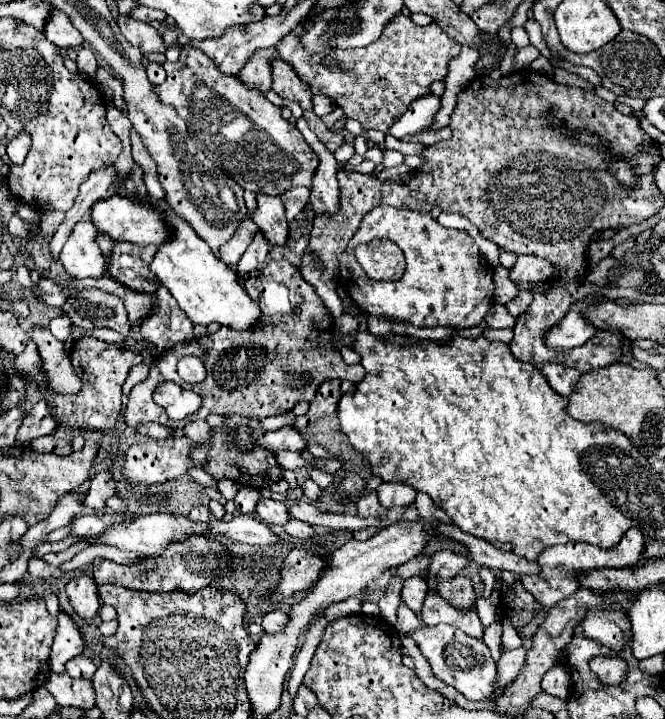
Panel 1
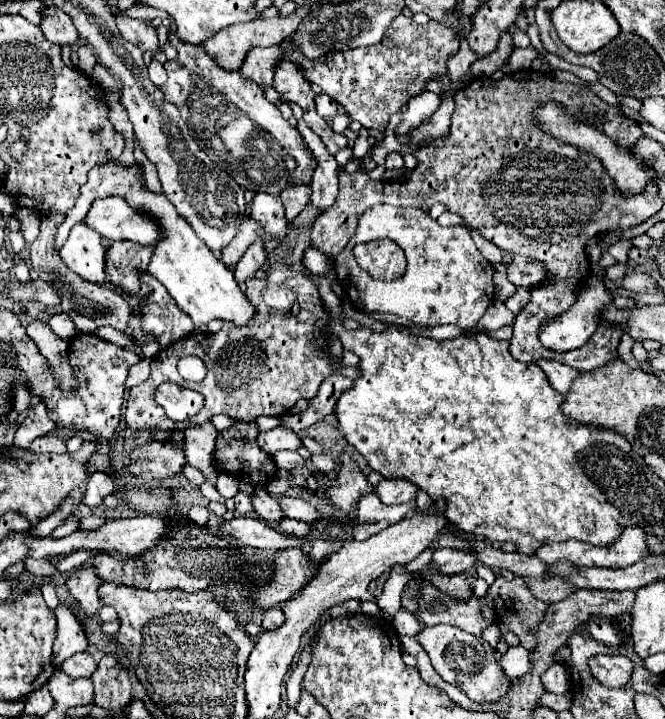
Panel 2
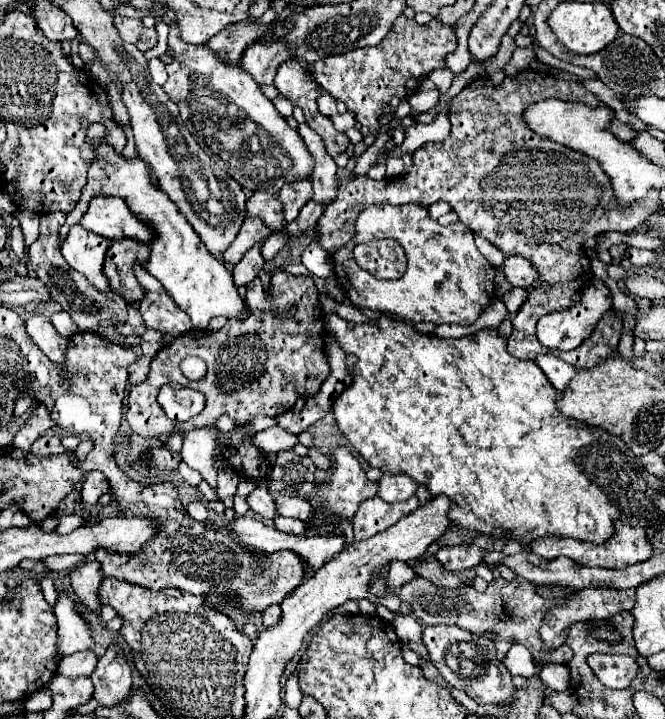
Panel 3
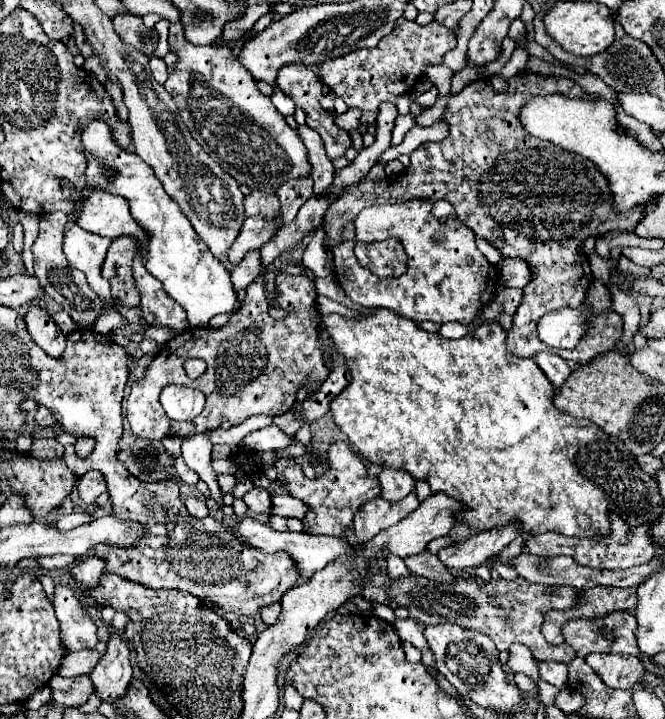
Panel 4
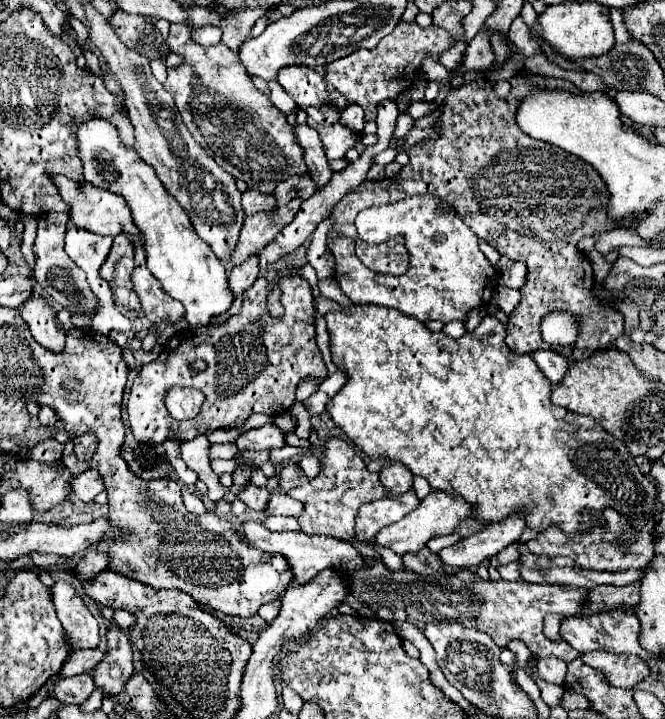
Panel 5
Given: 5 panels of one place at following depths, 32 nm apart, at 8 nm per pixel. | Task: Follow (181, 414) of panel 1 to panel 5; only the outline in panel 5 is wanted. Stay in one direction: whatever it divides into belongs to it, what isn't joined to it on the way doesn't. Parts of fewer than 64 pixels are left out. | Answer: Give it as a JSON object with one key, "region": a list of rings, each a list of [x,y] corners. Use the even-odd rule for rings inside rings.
{"region":[[[175,386],[174,390],[168,392],[168,396],[166,396],[168,412],[176,420],[188,420],[188,418],[196,416],[196,412],[200,412],[202,402],[204,402],[202,392],[193,388]]]}

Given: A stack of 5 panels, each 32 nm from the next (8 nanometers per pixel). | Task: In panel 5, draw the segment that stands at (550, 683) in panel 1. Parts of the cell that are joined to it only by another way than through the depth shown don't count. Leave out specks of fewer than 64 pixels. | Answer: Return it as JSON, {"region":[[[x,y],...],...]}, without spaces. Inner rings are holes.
{"region":[[[546,656],[538,660],[538,674],[542,680],[552,684],[562,684],[566,676],[566,662],[556,656]]]}

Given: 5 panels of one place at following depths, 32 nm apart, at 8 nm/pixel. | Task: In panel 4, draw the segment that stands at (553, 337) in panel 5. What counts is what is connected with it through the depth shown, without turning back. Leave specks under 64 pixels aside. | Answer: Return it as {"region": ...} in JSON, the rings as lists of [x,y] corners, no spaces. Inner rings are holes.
{"region":[[[558,310],[546,314],[538,324],[538,336],[550,348],[574,348],[584,334],[588,316],[580,310]]]}

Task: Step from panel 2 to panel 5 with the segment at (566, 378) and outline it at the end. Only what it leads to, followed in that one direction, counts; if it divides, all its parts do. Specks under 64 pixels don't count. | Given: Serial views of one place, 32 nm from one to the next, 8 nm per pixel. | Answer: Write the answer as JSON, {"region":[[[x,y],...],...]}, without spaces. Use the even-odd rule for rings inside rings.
{"region":[[[542,348],[540,350],[534,350],[532,352],[532,358],[538,364],[538,368],[542,370],[542,374],[552,384],[560,382],[560,376],[564,376],[564,372],[568,368],[568,360],[562,354],[558,354],[556,350],[542,350]]]}

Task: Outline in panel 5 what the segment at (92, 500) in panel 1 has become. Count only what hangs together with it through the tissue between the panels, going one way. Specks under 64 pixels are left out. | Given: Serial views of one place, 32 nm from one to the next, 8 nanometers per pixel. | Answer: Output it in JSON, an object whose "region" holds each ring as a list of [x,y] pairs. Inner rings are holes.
{"region":[[[92,468],[78,474],[78,476],[72,476],[68,486],[70,486],[70,492],[76,494],[82,502],[92,502],[94,496],[104,490],[100,474],[96,470],[92,470]]]}

